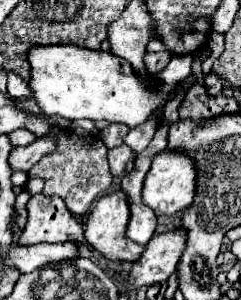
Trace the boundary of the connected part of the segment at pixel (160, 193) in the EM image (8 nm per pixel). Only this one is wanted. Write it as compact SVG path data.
M165 149L153 157L151 169L149 169L149 173L145 177L145 185L143 185L143 201L157 215L175 215L179 211L185 211L193 203L195 183L197 183L195 161L187 153Z

